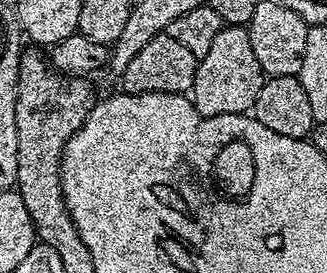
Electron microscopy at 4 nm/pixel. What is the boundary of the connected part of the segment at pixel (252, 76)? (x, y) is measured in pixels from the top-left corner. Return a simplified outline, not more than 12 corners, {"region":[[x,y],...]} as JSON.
{"region":[[222,26],[197,61],[204,116],[249,114],[265,85],[248,27]]}

